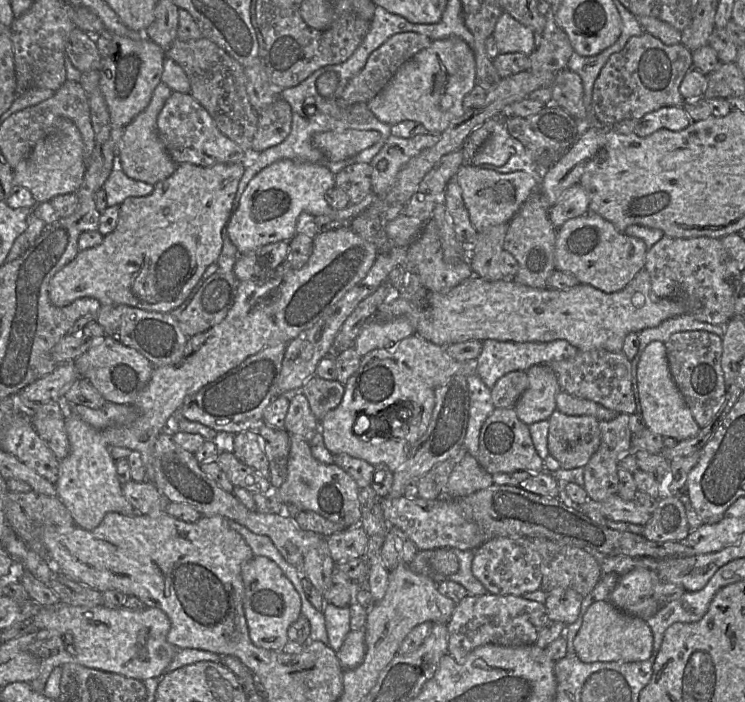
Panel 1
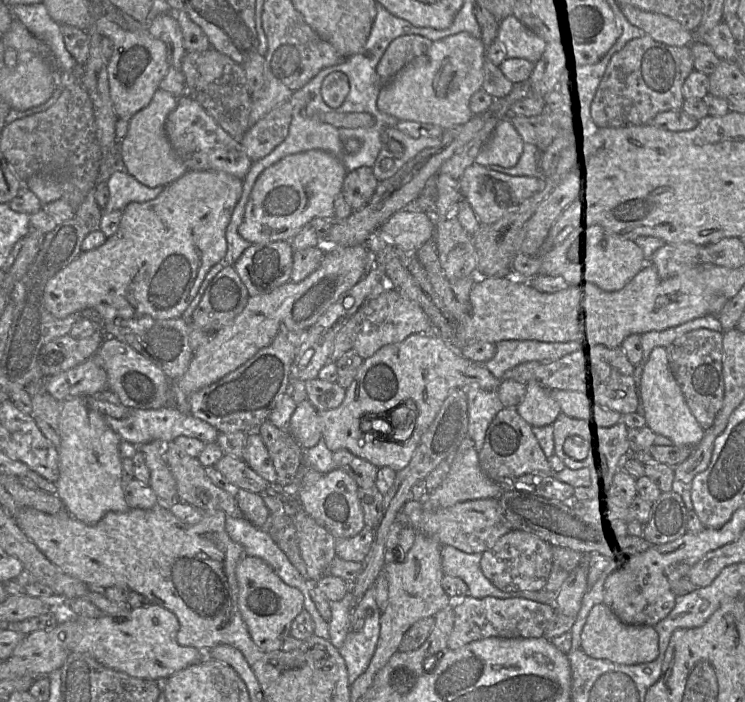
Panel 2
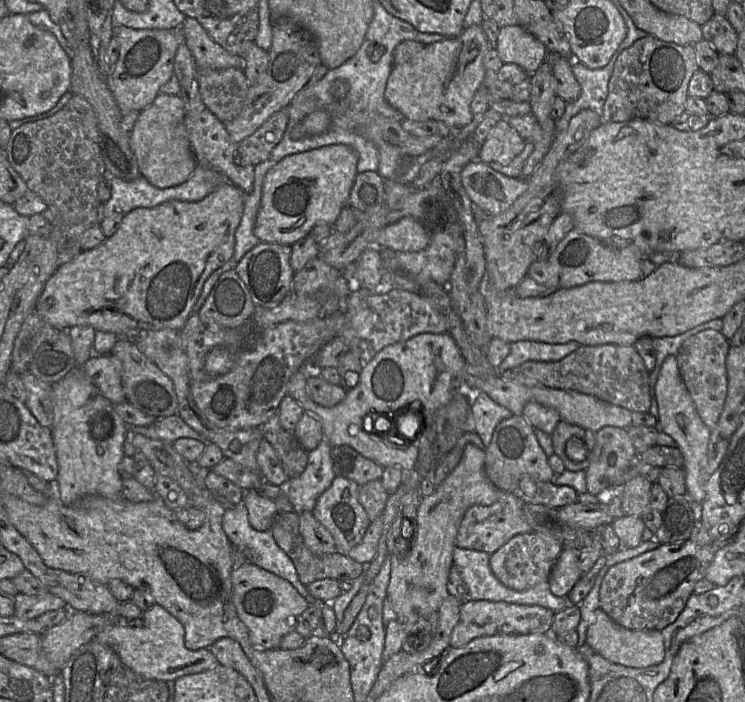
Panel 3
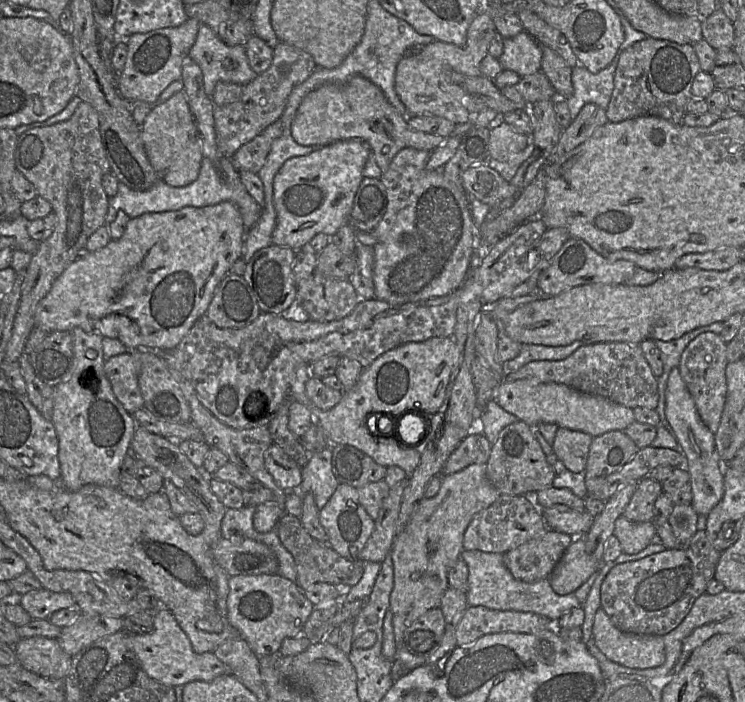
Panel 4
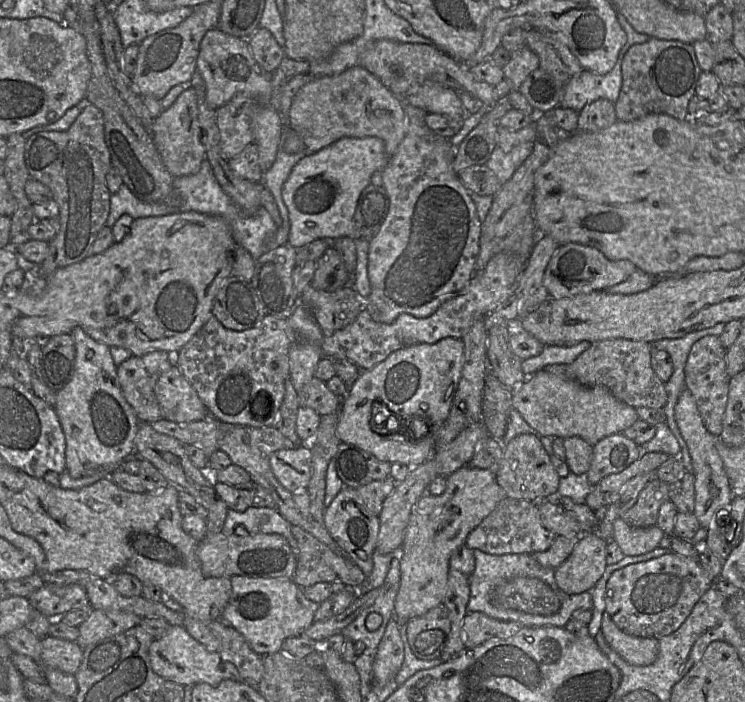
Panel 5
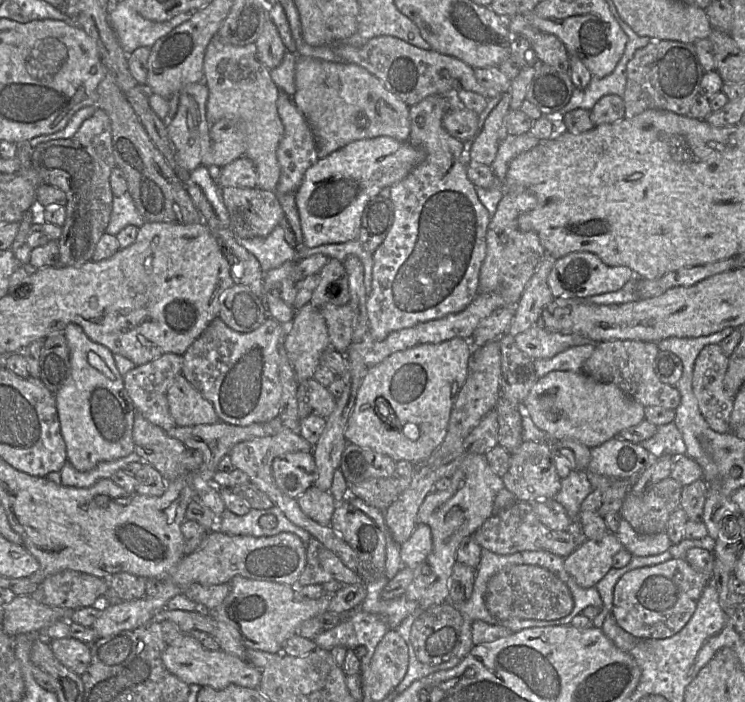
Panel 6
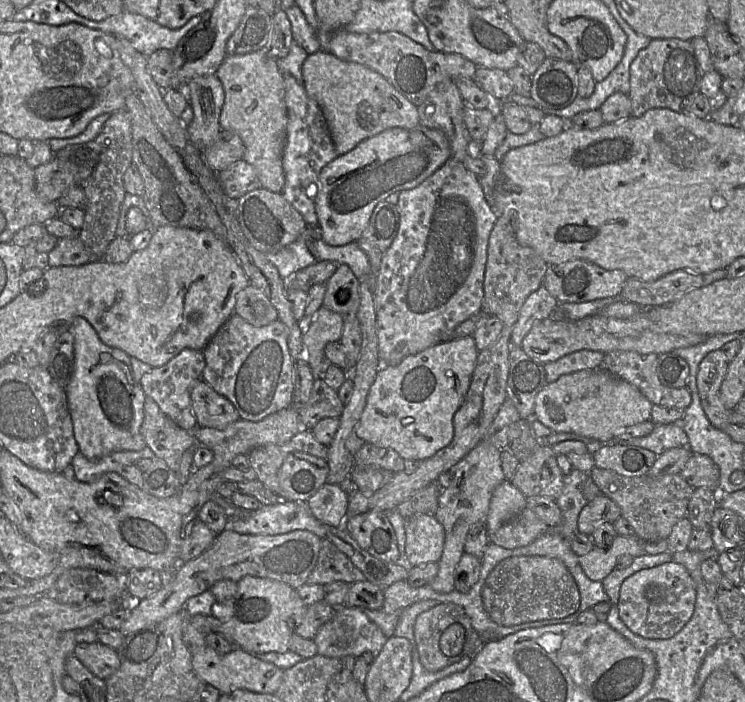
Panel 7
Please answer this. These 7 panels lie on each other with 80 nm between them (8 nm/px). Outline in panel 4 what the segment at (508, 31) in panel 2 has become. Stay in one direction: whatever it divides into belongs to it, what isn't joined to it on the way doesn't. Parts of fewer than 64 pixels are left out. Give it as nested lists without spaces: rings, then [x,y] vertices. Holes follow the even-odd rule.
[[[522,31],[503,40],[503,53],[498,58],[504,70],[512,70],[524,77],[541,70],[542,49],[527,32]]]

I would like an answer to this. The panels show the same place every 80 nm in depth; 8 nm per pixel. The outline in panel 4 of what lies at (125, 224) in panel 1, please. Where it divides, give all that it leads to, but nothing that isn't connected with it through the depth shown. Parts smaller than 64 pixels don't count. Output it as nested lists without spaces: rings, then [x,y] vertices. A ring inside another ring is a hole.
[[[230,201],[204,207],[186,206],[179,210],[144,213],[138,217],[130,218],[123,235],[119,239],[111,239],[105,247],[96,251],[83,252],[56,278],[49,292],[37,306],[35,326],[42,328],[48,333],[54,331],[71,331],[73,328],[79,327],[87,333],[118,339],[129,351],[143,349],[162,352],[174,350],[187,335],[195,321],[205,315],[221,280],[230,272],[236,260],[241,257],[245,234],[246,229],[243,225],[241,213],[237,206]]]

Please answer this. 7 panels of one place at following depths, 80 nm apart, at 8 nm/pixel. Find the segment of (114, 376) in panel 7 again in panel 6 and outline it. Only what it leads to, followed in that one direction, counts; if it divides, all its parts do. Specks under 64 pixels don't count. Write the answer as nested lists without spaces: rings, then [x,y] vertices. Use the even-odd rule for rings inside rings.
[[[69,323],[63,334],[70,351],[71,372],[67,382],[55,392],[56,408],[67,459],[76,470],[85,472],[101,462],[114,461],[135,451],[133,425],[136,409],[126,392],[113,353],[107,347],[92,341],[78,324]]]

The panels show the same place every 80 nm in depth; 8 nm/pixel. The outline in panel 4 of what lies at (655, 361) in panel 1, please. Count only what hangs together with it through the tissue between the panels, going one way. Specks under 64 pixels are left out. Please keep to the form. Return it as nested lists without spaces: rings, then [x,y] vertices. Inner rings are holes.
[[[679,367],[671,370],[665,392],[665,415],[687,462],[693,493],[692,506],[697,514],[707,514],[719,503],[724,494],[724,463],[716,450],[714,434],[702,421],[695,402],[683,381]]]

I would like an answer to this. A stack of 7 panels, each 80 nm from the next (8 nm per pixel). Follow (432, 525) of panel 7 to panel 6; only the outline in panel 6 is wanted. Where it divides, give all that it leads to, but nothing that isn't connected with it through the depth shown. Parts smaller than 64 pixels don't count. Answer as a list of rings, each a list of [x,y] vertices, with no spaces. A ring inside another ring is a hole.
[[[417,523],[411,536],[400,545],[403,567],[417,567],[432,550],[432,534],[428,525]]]

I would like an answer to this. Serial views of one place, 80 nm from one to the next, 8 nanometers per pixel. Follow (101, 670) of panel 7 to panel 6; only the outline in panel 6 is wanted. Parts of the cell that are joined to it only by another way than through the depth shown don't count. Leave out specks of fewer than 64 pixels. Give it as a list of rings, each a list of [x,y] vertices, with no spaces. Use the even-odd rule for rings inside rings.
[[[74,638],[49,640],[49,646],[55,657],[68,669],[82,675],[91,661],[90,645]]]

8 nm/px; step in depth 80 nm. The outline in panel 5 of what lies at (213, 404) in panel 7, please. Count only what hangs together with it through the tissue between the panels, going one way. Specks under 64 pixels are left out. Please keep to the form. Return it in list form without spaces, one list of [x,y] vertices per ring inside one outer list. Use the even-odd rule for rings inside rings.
[[[176,365],[159,377],[154,392],[165,420],[190,423],[211,416],[195,389]]]

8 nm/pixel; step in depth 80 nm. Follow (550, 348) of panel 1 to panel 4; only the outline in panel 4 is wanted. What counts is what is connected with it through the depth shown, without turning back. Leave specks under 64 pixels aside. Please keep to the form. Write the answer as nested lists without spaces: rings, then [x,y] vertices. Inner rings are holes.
[[[574,341],[566,346],[545,346],[536,344],[522,344],[517,357],[503,363],[505,372],[519,370],[522,366],[532,361],[564,360],[583,345],[580,341]]]

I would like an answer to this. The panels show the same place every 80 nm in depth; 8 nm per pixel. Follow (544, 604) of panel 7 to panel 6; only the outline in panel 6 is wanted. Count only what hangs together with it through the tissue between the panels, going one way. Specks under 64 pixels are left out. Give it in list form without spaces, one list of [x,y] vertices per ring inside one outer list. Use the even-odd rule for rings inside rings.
[[[513,565],[493,575],[484,595],[485,606],[499,620],[557,620],[569,615],[574,607],[568,586],[549,570],[535,565]]]

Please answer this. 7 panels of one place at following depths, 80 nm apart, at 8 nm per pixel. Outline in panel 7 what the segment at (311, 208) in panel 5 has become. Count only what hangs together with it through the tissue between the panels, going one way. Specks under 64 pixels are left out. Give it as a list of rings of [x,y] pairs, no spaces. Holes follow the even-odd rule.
[[[417,125],[412,129],[390,128],[360,142],[347,153],[338,155],[328,163],[319,175],[319,191],[315,200],[321,229],[320,240],[331,246],[356,242],[369,224],[378,203],[386,201],[394,193],[415,188],[446,163],[451,156],[450,142],[440,130]]]

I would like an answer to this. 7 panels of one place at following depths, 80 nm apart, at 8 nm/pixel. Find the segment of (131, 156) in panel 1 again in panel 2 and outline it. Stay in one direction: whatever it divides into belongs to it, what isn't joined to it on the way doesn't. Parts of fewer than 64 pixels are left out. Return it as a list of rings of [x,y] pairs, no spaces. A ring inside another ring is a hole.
[[[158,88],[150,103],[129,120],[128,131],[119,142],[124,170],[151,188],[166,186],[188,170],[175,153],[165,132],[166,118],[175,109],[177,100],[178,98],[170,92]]]

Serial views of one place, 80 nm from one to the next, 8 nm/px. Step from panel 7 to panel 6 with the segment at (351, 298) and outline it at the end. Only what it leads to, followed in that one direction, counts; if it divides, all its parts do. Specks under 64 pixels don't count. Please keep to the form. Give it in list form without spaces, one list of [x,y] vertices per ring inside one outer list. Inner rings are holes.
[[[329,259],[319,273],[319,283],[310,303],[318,309],[325,305],[343,306],[349,303],[349,283],[343,262]]]

